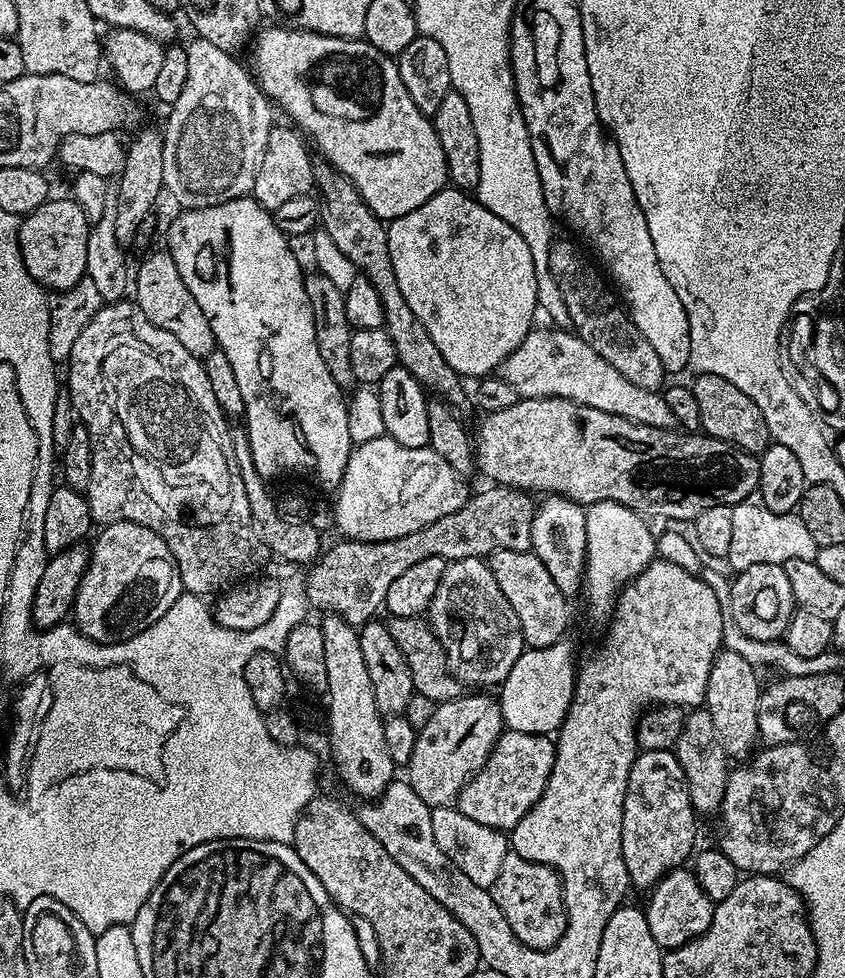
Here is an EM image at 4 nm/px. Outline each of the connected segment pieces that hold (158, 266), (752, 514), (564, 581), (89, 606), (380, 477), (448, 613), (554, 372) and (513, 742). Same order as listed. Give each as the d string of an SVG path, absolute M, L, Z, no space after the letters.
M160 250L148 256L134 272L134 303L140 307L142 314L154 322L162 330L174 334L190 354L206 357L217 351L214 330L210 330L210 322L206 322L206 314L202 314L202 306L194 302L194 294L186 290L186 282L182 282L182 274L178 274L178 266L174 266L174 258L167 251Z
M758 494L746 497L742 502L732 505L734 522L730 537L730 550L726 563L733 573L746 570L750 566L763 564L785 564L790 558L815 560L818 545L810 538L810 530L802 523L796 512L775 512L762 502Z
M548 494L544 501L536 504L534 524L532 526L532 547L538 558L542 558L542 566L550 570L550 578L558 582L565 596L572 598L582 588L587 550L585 505L577 504L567 496Z
M138 522L105 524L99 531L95 533L96 541L95 536L91 541L90 566L86 566L86 574L82 574L73 608L80 617L81 627L89 636L95 636L97 640L129 640L134 634L146 630L146 626L154 626L154 622L158 622L158 618L162 618L162 614L174 606L182 594L179 568L164 539Z
M387 434L380 437L372 438L369 441L361 441L353 447L350 458L346 462L346 470L342 474L339 484L335 485L336 492L336 524L344 531L343 535L350 540L393 540L394 538L402 538L406 534L414 534L414 530L422 530L422 526L430 526L430 522L438 522L438 518L446 518L446 514L454 514L454 510L458 510L470 495L470 488L467 488L465 477L457 476L456 471L450 466L450 462L446 462L446 458L442 458L442 454L438 454L429 446L427 448L411 448L410 446L402 446L398 442L394 442Z
M484 558L453 560L445 567L442 582L438 582L438 590L434 590L434 598L428 607L426 619L433 634L442 642L444 654L448 657L449 672L465 685L500 686L510 674L514 662L526 649L518 614L514 614L510 602L506 602L506 594L498 590L498 582L494 580L494 574L490 570L487 559Z
M533 327L530 332L522 338L522 342L498 368L498 376L509 383L517 391L520 398L530 396L553 396L554 398L566 398L582 406L590 406L594 410L602 410L606 414L614 414L626 418L630 422L638 422L655 428L677 427L674 414L670 414L670 406L666 406L666 398L657 389L634 386L630 378L622 378L606 358L602 358L592 349L587 342L577 336L575 331L563 332L560 328Z
M505 730L496 739L492 753L475 776L464 783L454 806L459 812L466 814L466 818L482 822L482 826L511 830L518 826L518 822L522 822L525 814L542 796L542 790L546 790L555 757L556 745L551 735Z

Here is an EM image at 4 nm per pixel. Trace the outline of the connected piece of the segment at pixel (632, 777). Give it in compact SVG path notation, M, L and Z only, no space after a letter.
M666 748L641 751L628 771L628 789L622 810L622 858L626 862L628 878L633 889L655 888L667 872L681 867L693 855L692 843L696 840L696 819L698 813L690 802L686 774L678 762L675 751Z

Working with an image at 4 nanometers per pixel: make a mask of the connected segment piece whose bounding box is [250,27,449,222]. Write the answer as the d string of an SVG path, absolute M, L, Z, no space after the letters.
M303 27L300 28L268 28L264 33L261 31L255 37L252 48L252 64L250 63L250 71L259 84L261 91L268 97L273 105L278 106L286 115L292 116L291 123L305 137L312 136L311 143L316 143L315 151L321 152L323 159L331 164L337 172L345 176L349 182L358 190L358 194L362 194L362 198L366 202L366 206L370 206L370 210L378 217L379 220L389 222L399 218L400 215L409 214L422 203L430 199L434 194L438 194L449 183L448 167L446 166L446 154L442 154L442 142L438 142L438 134L436 128L432 124L431 119L422 114L422 110L418 110L418 106L414 106L414 98L410 98L410 94L406 94L406 86L402 86L402 78L400 77L399 63L393 57L386 55L382 50L378 50L374 46L370 46L367 40L363 38L353 38L351 40L343 40L340 36L324 36L321 32L310 32Z

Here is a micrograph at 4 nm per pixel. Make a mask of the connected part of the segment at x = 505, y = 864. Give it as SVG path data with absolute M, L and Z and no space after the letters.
M510 850L506 858L502 858L502 866L490 891L498 910L502 910L511 930L527 948L549 948L562 938L568 915L564 909L561 877L550 866L523 860Z

